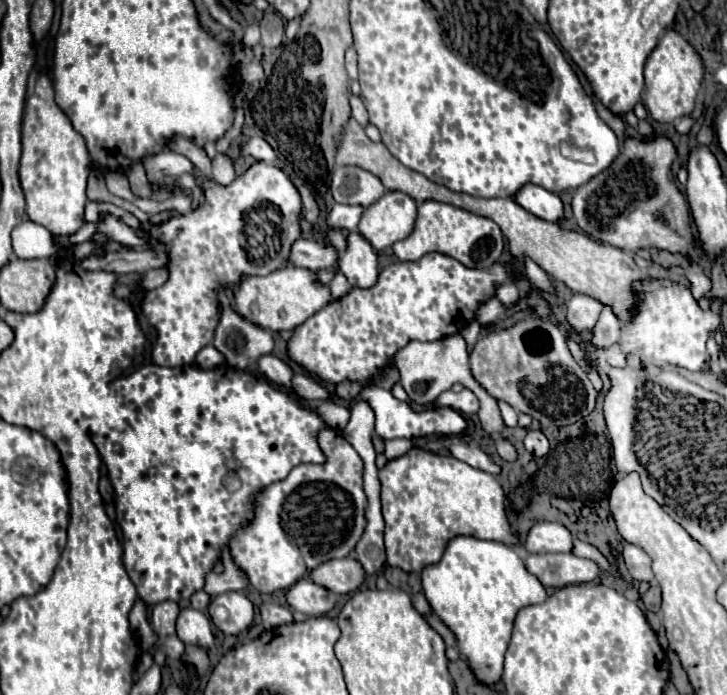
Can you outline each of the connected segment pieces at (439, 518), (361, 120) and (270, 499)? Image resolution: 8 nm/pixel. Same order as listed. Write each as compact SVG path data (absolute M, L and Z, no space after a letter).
M413 447L399 459L389 461L379 471L383 487L383 517L385 517L385 547L387 563L391 567L401 567L403 571L421 571L423 567L437 563L445 551L445 545L455 535L473 535L477 539L491 539L511 547L521 545L519 533L511 527L511 521L505 513L505 493L501 483L485 471L479 471L455 457L437 455L421 447Z
M351 95L351 109L353 109L353 119L355 119L361 127L367 127L367 125L369 125L367 109L365 109L365 105L361 103L361 99L355 97L355 95Z
M327 429L319 433L319 445L323 447L323 453L327 455L327 461L323 465L297 465L287 479L273 483L265 491L261 491L255 499L255 519L249 527L239 531L235 539L231 539L231 555L233 561L247 571L251 585L263 593L271 595L277 591L287 591L301 579L301 571L311 571L319 563L325 563L329 559L347 557L353 553L363 529L365 529L365 505L367 495L363 491L363 461L359 459L359 453L343 439L343 435L335 429Z

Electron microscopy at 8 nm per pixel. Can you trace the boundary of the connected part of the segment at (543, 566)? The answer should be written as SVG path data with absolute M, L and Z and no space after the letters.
M553 553L553 555L527 555L527 569L539 577L545 587L565 587L575 583L589 583L601 575L595 561L577 557L575 553Z

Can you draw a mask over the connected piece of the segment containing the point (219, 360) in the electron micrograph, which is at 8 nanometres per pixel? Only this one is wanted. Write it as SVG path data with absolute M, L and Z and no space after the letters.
M211 344L199 351L196 364L203 369L214 369L225 363L225 357Z

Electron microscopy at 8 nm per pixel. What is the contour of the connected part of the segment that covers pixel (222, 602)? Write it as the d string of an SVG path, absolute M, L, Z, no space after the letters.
M227 591L227 593L213 597L213 601L209 605L209 613L211 613L213 619L217 619L215 617L217 607L227 609L227 619L215 623L217 629L221 629L223 633L239 635L239 633L243 633L251 627L251 623L253 623L253 603L247 599L245 593Z

